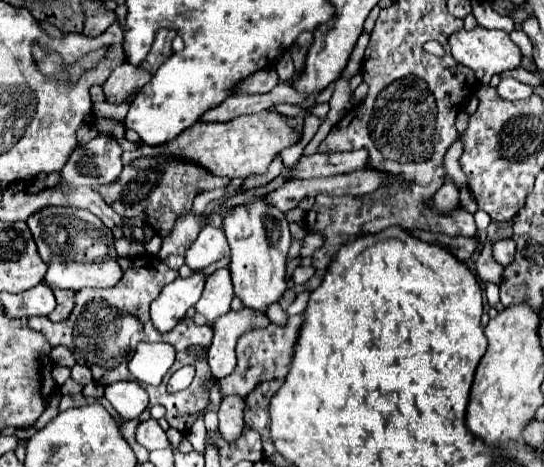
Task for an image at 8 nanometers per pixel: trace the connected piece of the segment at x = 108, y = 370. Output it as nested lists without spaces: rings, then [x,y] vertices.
[[[140,255],[140,257],[118,257],[118,265],[122,267],[122,279],[114,287],[106,289],[82,289],[76,291],[74,299],[74,311],[70,317],[62,323],[50,323],[48,317],[34,317],[28,319],[28,325],[36,331],[40,331],[52,347],[66,345],[66,343],[78,343],[78,347],[68,347],[76,361],[80,365],[86,365],[94,379],[100,385],[112,385],[120,379],[132,379],[128,371],[128,355],[132,353],[132,347],[126,347],[126,343],[138,343],[144,341],[144,325],[140,329],[126,329],[126,313],[132,315],[126,309],[146,309],[150,307],[150,301],[160,295],[160,289],[174,281],[178,277],[178,271],[170,271],[158,257],[154,255]]]

